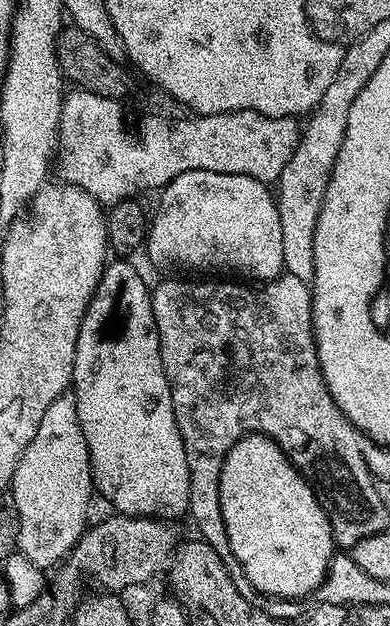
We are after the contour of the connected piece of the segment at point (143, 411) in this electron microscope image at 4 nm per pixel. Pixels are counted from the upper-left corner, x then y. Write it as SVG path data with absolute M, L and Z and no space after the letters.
M124 258L113 259L94 290L94 298L78 334L71 391L76 397L78 422L86 438L95 491L99 495L101 492L121 516L155 516L157 520L176 522L180 515L183 517L187 513L190 498L186 450L174 418L170 382L162 366L152 294L149 285L144 285L139 270L128 263L132 262Z

